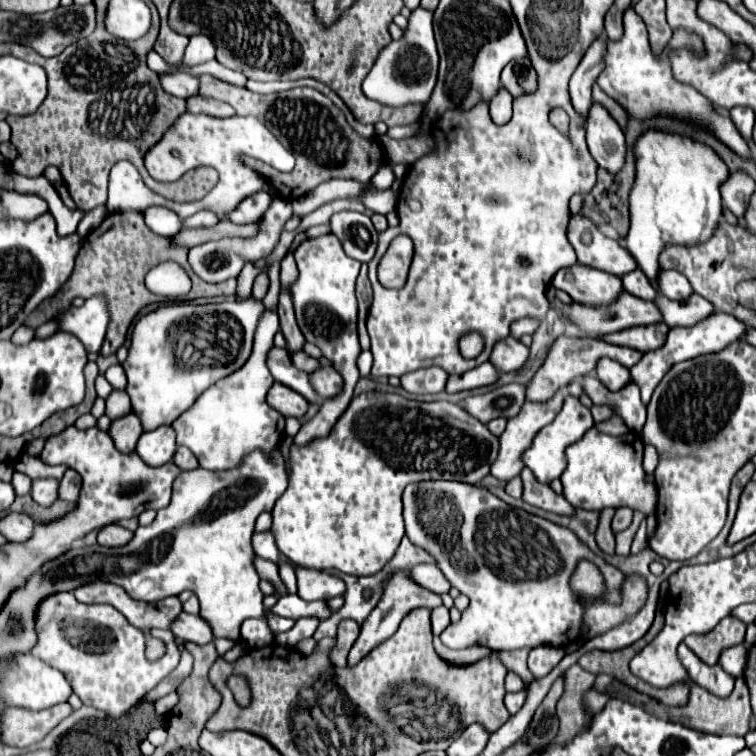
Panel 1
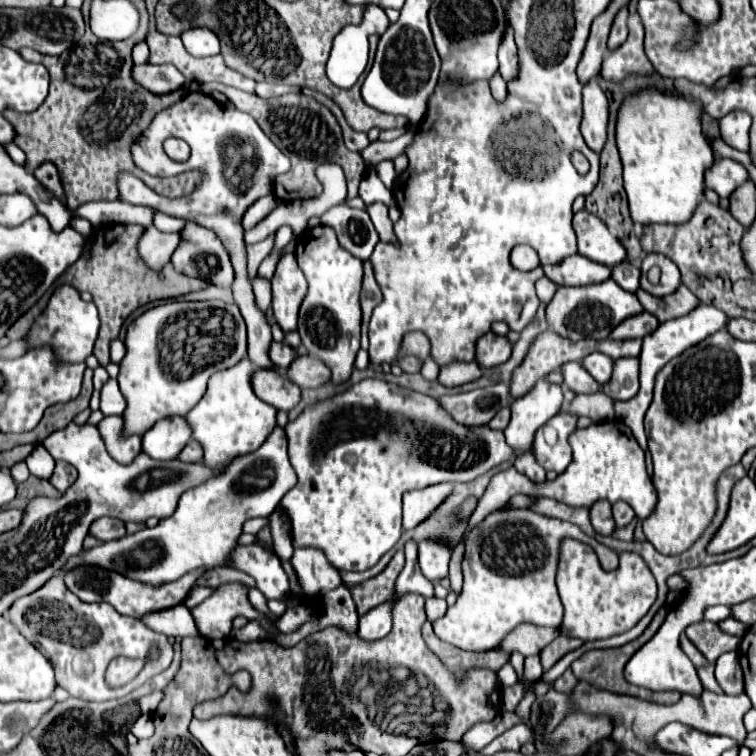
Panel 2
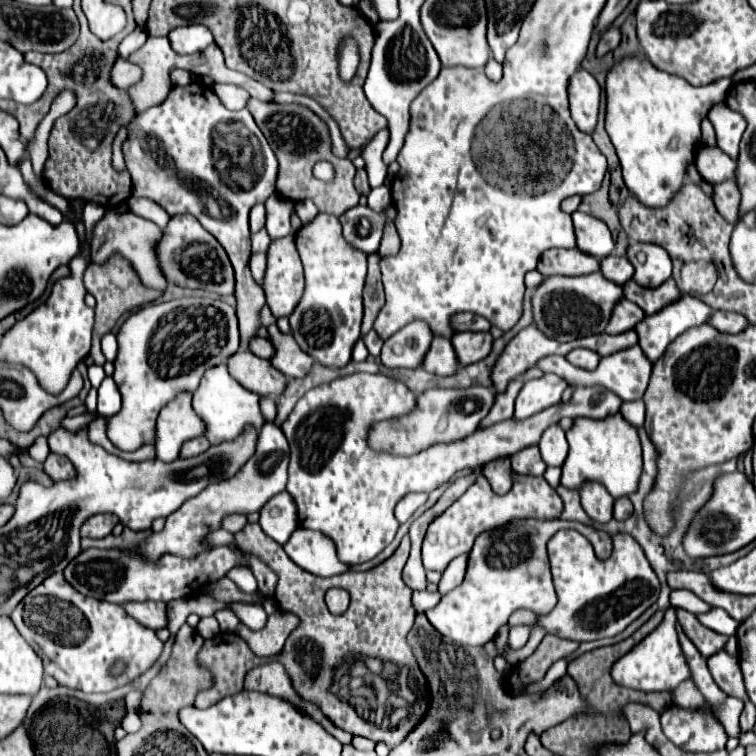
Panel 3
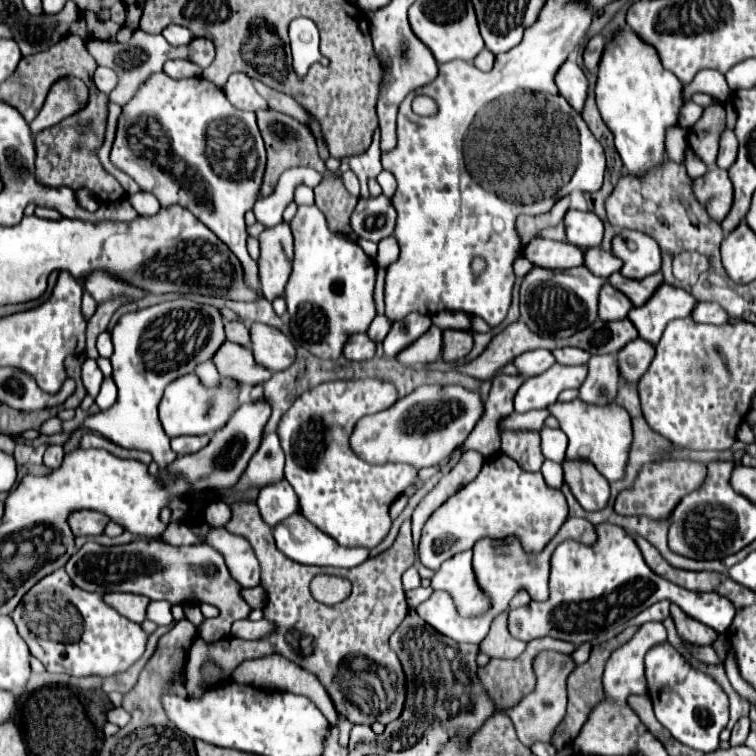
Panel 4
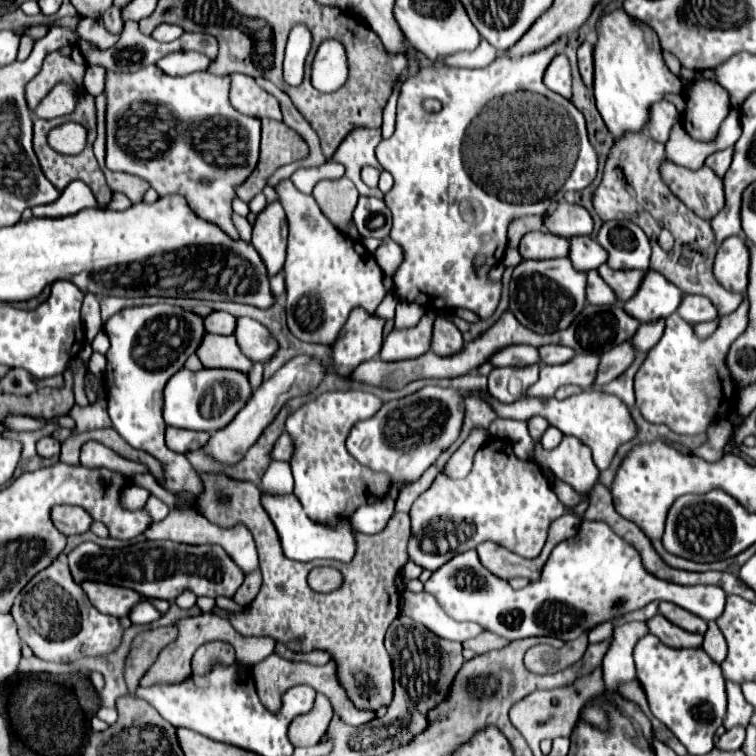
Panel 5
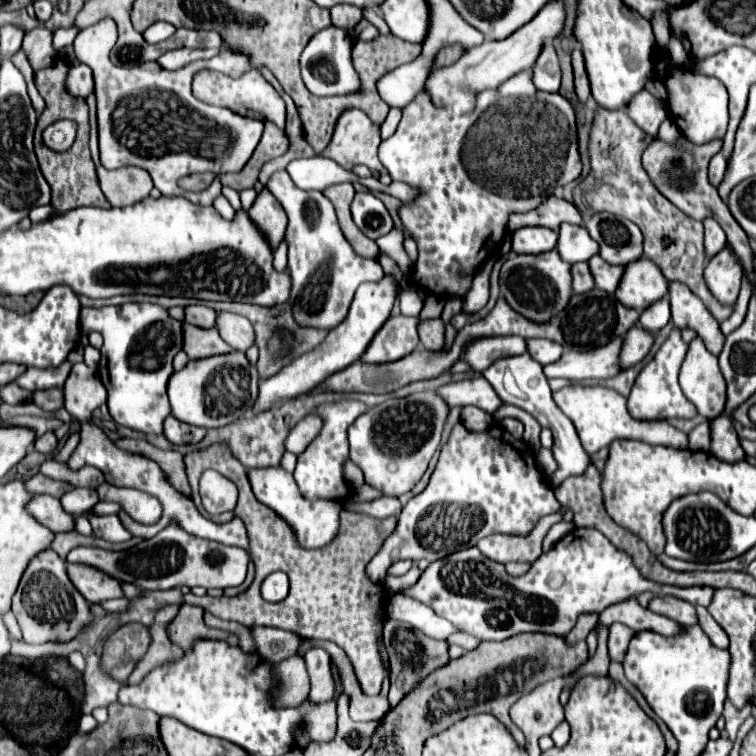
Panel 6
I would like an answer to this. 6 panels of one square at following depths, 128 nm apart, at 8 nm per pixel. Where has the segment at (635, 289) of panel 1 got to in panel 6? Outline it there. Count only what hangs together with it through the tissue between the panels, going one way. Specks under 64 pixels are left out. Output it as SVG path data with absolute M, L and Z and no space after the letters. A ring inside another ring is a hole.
M560 224L556 250L564 262L574 264L574 262L588 262L594 254L598 254L598 244L590 238L584 226Z

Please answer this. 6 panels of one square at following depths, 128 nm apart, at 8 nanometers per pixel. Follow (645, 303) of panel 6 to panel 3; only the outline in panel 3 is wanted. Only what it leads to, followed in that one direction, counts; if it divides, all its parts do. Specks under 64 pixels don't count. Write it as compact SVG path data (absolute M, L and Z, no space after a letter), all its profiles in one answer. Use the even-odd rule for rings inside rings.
M682 294L674 304L668 304L664 310L644 316L640 324L636 324L634 330L640 338L640 348L650 362L656 362L662 356L664 348L668 348L668 344L680 336L680 332L708 322L710 314L712 308L706 306L700 298Z

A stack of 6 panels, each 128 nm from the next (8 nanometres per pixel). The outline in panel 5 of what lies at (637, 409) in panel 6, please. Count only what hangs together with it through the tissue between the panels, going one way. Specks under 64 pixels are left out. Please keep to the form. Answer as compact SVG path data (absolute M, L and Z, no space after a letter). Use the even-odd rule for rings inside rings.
M746 298L736 308L736 312L720 318L716 332L706 340L698 340L692 332L692 326L684 322L676 312L668 316L664 336L648 352L634 378L636 408L640 410L644 420L652 424L666 424L678 434L704 434L714 418L728 414L736 402L736 388L724 360L732 340L736 340L736 336L740 336L746 326Z

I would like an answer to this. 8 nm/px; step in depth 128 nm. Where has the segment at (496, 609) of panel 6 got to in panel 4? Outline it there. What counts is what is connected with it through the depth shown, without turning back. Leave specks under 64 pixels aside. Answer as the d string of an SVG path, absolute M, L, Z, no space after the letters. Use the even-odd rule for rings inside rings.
M596 524L594 530L598 536L594 544L588 546L564 540L554 550L550 560L548 600L532 600L528 606L506 610L508 630L514 638L530 642L534 638L550 636L580 646L584 642L596 640L602 632L624 626L628 620L660 600L678 604L688 616L708 624L720 634L728 630L736 608L726 596L716 592L690 592L660 578L646 566L640 548L624 528L614 524ZM472 550L446 560L434 574L432 588L448 592L460 616L478 616L492 608L490 596L476 582L476 574L472 570Z

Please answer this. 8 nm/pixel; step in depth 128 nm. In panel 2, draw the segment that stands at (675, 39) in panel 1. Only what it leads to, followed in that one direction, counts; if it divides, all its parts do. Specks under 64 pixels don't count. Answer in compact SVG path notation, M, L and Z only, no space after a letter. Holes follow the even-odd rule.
M634 22L630 26L628 40L620 48L616 48L604 56L602 76L606 80L620 82L630 72L636 72L636 74L652 72L652 64L644 54L642 42L644 42L644 28L640 22Z

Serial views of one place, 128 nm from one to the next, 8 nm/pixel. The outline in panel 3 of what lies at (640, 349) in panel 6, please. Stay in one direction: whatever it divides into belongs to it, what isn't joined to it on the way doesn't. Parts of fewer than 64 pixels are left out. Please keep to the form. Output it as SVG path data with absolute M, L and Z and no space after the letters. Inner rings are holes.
M352 374L336 378L328 384L308 390L286 422L280 426L290 444L288 486L298 506L298 524L318 530L334 540L338 556L346 564L362 564L382 552L398 530L394 506L410 492L430 492L444 482L450 482L456 472L466 468L482 468L496 458L512 456L514 452L538 444L542 432L560 418L606 418L620 410L620 396L612 390L596 386L576 386L570 402L554 404L526 420L502 420L484 430L476 430L466 440L428 448L416 456L392 456L372 452L366 444L368 428L374 422L390 420L408 414L416 404L416 394L382 374Z

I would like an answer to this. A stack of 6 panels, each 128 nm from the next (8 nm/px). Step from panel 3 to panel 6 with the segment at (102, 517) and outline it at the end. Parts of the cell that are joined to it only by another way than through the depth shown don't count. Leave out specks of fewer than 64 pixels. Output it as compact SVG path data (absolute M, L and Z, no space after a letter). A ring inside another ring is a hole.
M36 494L26 504L26 510L52 532L68 532L74 528L74 516L64 512L58 498L48 494Z

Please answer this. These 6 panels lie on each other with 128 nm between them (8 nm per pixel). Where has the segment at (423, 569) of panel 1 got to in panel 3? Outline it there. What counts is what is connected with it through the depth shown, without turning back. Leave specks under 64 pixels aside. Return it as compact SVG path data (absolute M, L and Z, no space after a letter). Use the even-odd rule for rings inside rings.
M512 472L512 488L506 494L496 494L490 482L482 475L478 480L448 508L444 510L430 526L422 544L422 562L426 570L442 572L452 558L472 550L474 540L492 528L500 528L512 520L536 518L536 520L556 520L562 514L562 498L556 490L544 480L544 476L524 476Z

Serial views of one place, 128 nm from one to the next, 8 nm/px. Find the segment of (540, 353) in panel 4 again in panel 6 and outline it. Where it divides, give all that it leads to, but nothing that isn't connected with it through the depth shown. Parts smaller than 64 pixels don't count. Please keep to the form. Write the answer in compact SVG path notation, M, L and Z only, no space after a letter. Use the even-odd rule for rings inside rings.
M484 336L478 340L470 340L460 360L468 362L472 370L482 372L500 358L508 358L524 352L526 352L526 344L524 338L520 336Z

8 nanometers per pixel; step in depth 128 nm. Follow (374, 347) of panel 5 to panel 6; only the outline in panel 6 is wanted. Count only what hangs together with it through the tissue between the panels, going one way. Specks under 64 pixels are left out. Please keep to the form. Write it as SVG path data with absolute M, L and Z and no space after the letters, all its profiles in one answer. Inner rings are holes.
M384 274L384 280L360 284L360 288L356 290L356 296L352 300L348 316L336 328L330 330L330 334L326 336L326 340L318 348L302 354L300 358L296 358L288 366L284 366L278 374L260 382L258 404L252 408L252 412L256 414L262 410L270 410L280 400L298 398L300 394L306 394L306 392L314 390L316 386L320 386L320 382L324 382L330 374L340 372L346 366L350 366L352 362L360 360L360 354L364 352L364 348L368 348L372 336L388 320L390 310L392 310L394 300L396 300L396 294L398 294L398 284L396 284L394 276L388 276L388 274Z

